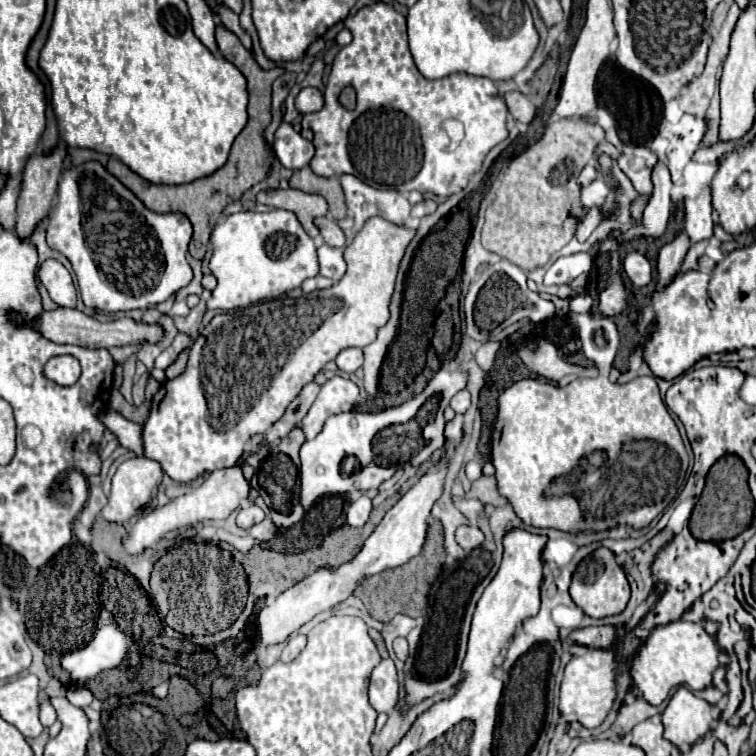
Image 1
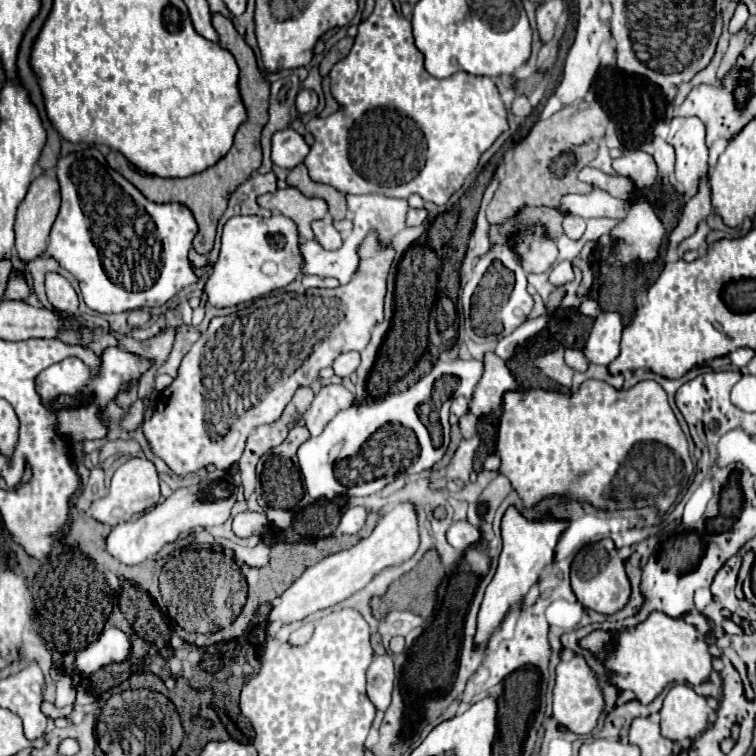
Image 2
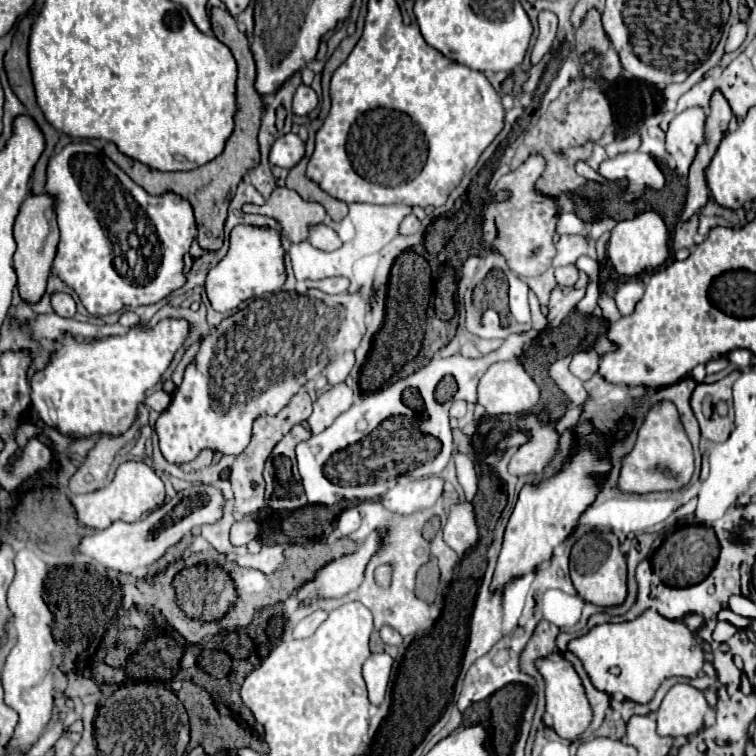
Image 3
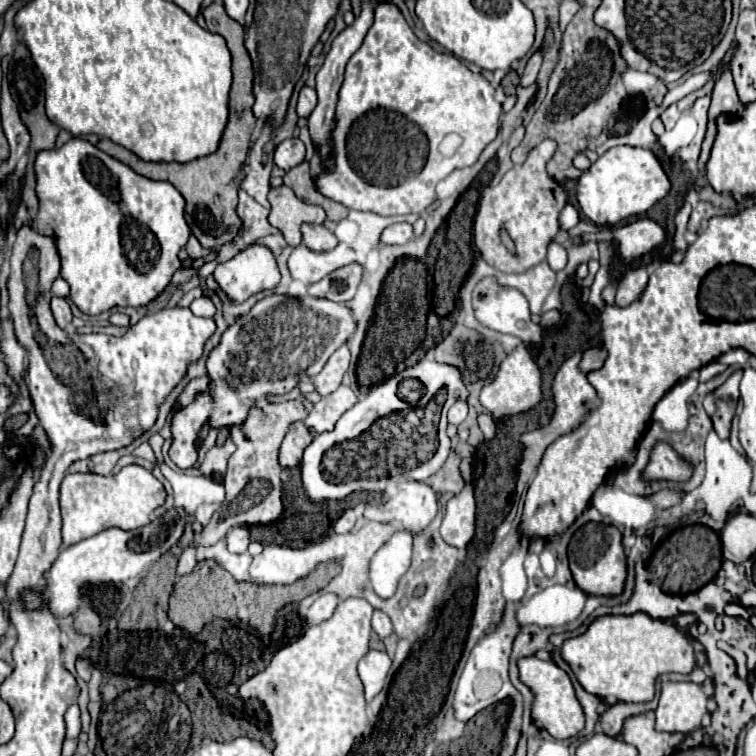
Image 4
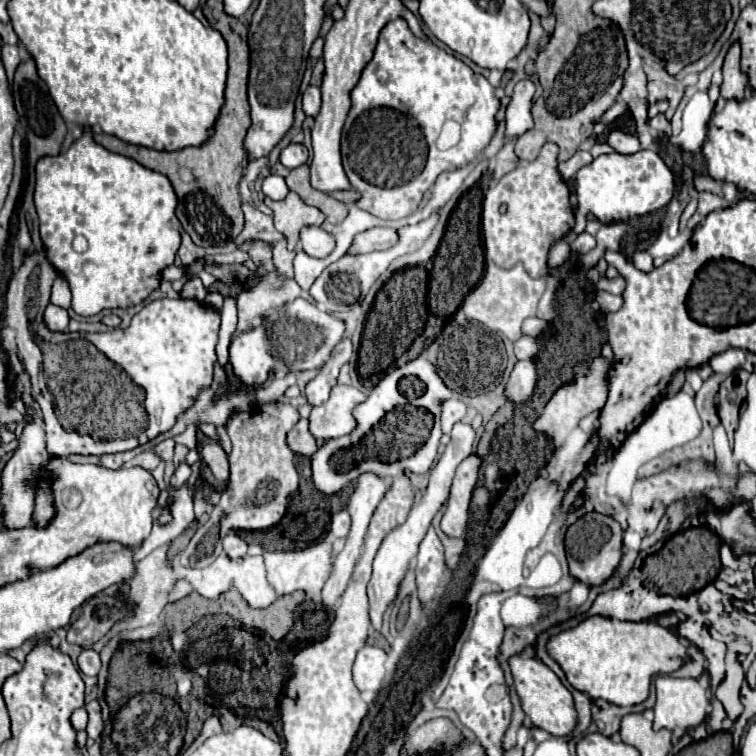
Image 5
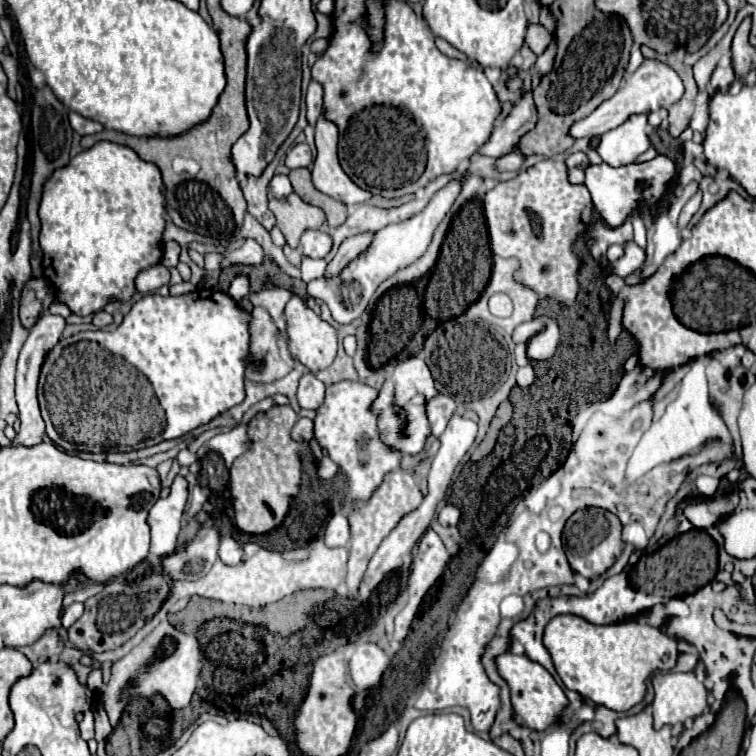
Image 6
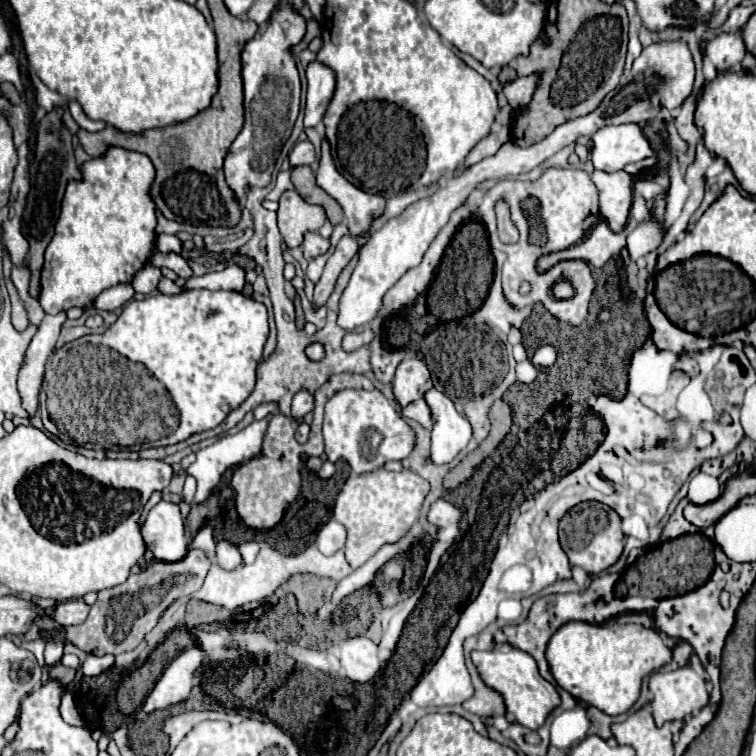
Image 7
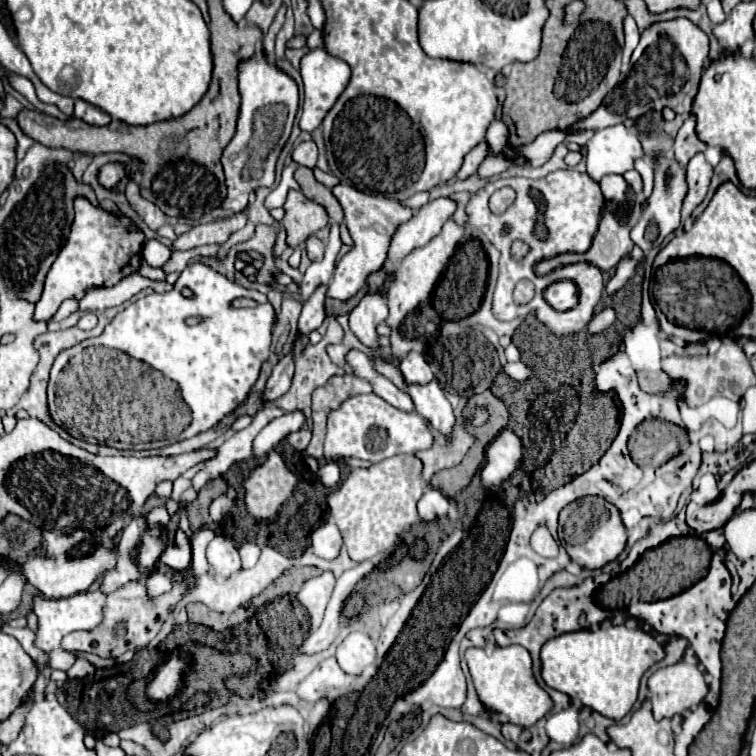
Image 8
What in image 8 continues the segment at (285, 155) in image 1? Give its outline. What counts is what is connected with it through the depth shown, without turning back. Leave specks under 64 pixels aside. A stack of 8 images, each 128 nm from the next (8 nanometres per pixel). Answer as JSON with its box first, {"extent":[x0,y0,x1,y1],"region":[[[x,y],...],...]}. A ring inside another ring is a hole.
{"extent":[292,140,318,168],"region":[[[310,140],[310,142],[302,142],[294,148],[292,152],[292,158],[294,162],[298,162],[300,166],[308,166],[308,168],[314,168],[316,166],[316,158],[318,158],[318,148],[316,144]]]}

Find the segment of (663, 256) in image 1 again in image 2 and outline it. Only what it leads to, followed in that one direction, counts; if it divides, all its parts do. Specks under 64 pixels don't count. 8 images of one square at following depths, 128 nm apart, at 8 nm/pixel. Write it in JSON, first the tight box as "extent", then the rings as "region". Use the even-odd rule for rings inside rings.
{"extent":[668,176,712,248],"region":[[[704,176],[698,184],[698,192],[686,202],[682,218],[678,222],[678,226],[672,230],[672,234],[668,236],[670,240],[670,248],[676,248],[684,238],[692,236],[696,232],[698,222],[704,218],[704,214],[712,212],[712,204],[710,204],[710,186],[708,186],[708,178]]]}

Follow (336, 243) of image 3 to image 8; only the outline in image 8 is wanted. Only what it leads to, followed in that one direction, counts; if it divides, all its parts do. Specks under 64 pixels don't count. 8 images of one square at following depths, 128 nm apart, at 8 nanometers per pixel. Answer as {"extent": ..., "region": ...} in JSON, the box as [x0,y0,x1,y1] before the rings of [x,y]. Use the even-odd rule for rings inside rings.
{"extent":[306,236,324,260],"region":[[[310,236],[306,240],[306,252],[308,252],[310,260],[320,260],[324,256],[324,242],[318,240],[316,236]]]}

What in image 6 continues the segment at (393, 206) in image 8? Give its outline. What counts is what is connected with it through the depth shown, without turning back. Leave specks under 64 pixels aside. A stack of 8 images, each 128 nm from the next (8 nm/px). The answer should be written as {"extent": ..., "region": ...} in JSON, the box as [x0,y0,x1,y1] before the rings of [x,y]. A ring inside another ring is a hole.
{"extent":[312,116,372,206],"region":[[[324,116],[316,122],[316,160],[312,168],[312,182],[314,186],[332,196],[334,200],[340,200],[346,206],[364,204],[372,198],[370,192],[358,188],[340,168],[338,162],[338,128],[334,122],[328,122]]]}

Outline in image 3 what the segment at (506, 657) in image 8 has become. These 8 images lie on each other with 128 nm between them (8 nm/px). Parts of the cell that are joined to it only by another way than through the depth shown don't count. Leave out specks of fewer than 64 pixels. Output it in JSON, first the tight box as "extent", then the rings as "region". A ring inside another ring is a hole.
{"extent":[534,651,592,740],"region":[[[558,651],[548,657],[538,658],[534,664],[536,664],[536,670],[544,678],[544,692],[546,692],[544,722],[548,726],[552,726],[560,738],[576,740],[592,722],[592,708],[588,704],[588,698],[584,694],[584,688],[582,688],[578,674],[574,672],[572,664],[568,660],[564,660]]]}

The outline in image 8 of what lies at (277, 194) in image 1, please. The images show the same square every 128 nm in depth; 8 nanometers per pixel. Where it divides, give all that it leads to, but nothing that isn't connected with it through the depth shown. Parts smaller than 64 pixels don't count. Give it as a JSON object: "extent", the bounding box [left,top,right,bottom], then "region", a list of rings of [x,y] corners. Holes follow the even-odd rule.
{"extent":[282,190,328,248],"region":[[[290,190],[284,210],[286,216],[282,220],[282,226],[286,228],[288,234],[286,242],[292,248],[304,244],[308,236],[316,234],[320,228],[328,224],[326,210],[320,204],[308,200],[300,190]]]}

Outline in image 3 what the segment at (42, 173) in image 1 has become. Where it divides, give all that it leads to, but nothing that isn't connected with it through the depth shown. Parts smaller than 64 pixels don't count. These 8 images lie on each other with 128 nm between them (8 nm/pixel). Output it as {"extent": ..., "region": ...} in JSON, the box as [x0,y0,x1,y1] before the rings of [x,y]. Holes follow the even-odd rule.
{"extent":[14,194,60,304],"region":[[[46,194],[38,196],[28,196],[26,202],[22,204],[16,224],[14,224],[14,240],[18,244],[18,250],[14,254],[14,270],[18,276],[18,292],[20,298],[26,300],[28,304],[40,302],[40,298],[46,292],[46,282],[52,270],[52,262],[56,258],[56,248],[60,242],[60,230],[56,224],[56,210],[54,210],[54,200]]]}

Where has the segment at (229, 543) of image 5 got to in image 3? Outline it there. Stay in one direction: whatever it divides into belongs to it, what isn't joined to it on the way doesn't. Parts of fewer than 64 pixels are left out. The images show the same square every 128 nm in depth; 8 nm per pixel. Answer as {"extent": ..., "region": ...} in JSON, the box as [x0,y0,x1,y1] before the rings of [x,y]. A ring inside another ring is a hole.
{"extent":[230,518,258,546],"region":[[[242,518],[234,522],[230,530],[230,542],[234,546],[246,546],[250,540],[258,536],[258,522],[254,518]]]}

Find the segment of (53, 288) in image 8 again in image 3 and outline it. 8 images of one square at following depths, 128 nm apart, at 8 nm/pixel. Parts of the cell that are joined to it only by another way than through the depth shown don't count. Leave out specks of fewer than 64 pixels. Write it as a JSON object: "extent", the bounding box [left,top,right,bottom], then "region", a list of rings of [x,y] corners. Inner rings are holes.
{"extent":[46,142,196,316],"region":[[[70,142],[62,152],[48,160],[46,194],[54,198],[60,226],[60,246],[54,260],[54,272],[78,294],[80,302],[92,316],[120,312],[126,306],[136,308],[156,304],[186,282],[182,258],[196,238],[194,212],[186,198],[174,192],[164,192],[160,196],[148,194],[90,142]]]}

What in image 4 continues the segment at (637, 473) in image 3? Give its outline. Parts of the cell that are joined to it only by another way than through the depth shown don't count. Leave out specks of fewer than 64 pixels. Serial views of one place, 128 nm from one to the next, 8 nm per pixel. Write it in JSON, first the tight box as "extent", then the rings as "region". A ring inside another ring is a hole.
{"extent":[644,442,692,482],"region":[[[660,442],[652,450],[650,464],[644,470],[646,480],[674,480],[686,482],[692,476],[692,466],[684,462],[668,444]]]}

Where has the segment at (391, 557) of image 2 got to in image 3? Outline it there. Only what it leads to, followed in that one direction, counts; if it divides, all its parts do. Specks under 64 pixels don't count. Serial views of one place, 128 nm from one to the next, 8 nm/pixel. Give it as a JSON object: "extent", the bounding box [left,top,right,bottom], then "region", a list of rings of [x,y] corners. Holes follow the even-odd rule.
{"extent":[298,532,380,602],"region":[[[374,532],[360,546],[358,552],[354,552],[350,556],[342,556],[342,558],[326,564],[312,582],[304,584],[298,590],[298,600],[308,602],[308,600],[314,600],[316,596],[340,598],[352,590],[356,590],[360,586],[360,582],[364,580],[364,568],[366,568],[370,556],[378,550],[378,536],[380,536],[380,532]]]}

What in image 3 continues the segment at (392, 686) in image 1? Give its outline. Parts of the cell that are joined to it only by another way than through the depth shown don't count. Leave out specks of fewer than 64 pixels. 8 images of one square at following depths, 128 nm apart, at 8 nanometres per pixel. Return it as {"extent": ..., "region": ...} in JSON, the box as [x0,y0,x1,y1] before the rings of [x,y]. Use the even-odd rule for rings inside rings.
{"extent":[362,652,392,706],"region":[[[386,652],[372,654],[362,666],[362,676],[368,686],[368,698],[374,706],[378,706],[384,700],[390,668],[392,668],[392,658]]]}

